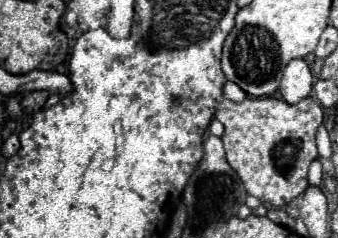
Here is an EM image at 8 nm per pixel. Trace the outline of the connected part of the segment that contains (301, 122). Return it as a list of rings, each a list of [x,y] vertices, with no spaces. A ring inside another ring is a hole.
[[[244,98],[242,102],[222,100],[214,116],[222,126],[222,142],[230,168],[240,176],[246,192],[268,206],[282,206],[309,186],[310,164],[318,158],[316,128],[322,122],[322,108],[314,98],[288,106],[278,98]]]

